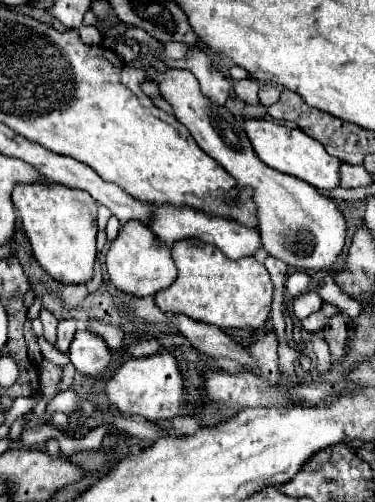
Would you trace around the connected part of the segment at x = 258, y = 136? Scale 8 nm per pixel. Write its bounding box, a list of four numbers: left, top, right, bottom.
[244,118,342,190]

